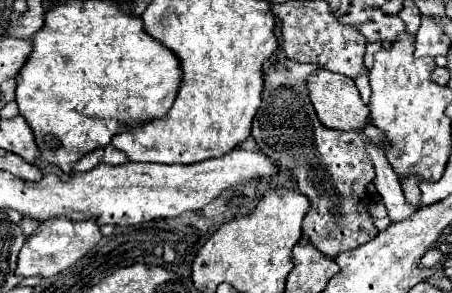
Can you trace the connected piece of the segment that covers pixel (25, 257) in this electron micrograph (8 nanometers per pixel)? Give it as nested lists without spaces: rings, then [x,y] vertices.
[[[51,218],[45,220],[31,238],[25,240],[21,252],[19,252],[19,262],[17,262],[17,276],[55,276],[69,266],[73,266],[79,258],[83,258],[97,242],[101,240],[101,232],[95,220],[83,220],[83,222],[73,222],[69,218]]]

